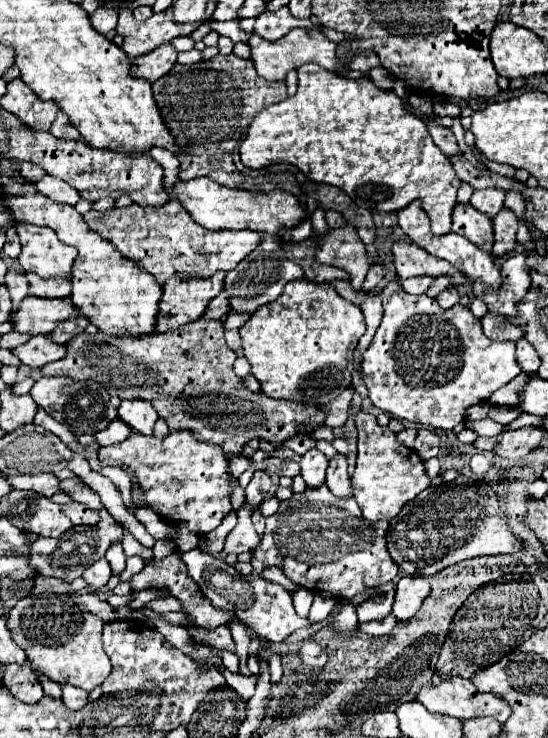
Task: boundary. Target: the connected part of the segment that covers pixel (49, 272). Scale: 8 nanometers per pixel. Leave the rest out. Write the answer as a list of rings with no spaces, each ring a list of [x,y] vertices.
[[[21,222],[17,224],[17,234],[23,248],[19,254],[19,264],[25,272],[33,272],[41,278],[71,274],[71,264],[78,251],[62,243],[51,228]]]

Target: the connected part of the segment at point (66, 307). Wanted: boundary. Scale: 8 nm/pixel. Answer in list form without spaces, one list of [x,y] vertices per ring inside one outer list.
[[[27,296],[13,318],[15,330],[25,334],[51,334],[55,324],[69,320],[71,316],[79,316],[79,308],[73,306],[69,298],[63,300],[43,300],[35,296]]]

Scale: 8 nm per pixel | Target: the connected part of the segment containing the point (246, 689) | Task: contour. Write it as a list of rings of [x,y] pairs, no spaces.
[[[224,667],[220,668],[219,672],[225,678],[228,685],[231,686],[243,700],[248,701],[254,695],[260,674],[246,677],[239,673],[233,674]]]

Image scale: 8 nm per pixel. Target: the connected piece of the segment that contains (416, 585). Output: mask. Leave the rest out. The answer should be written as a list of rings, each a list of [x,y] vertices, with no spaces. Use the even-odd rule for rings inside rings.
[[[403,576],[397,582],[397,594],[393,604],[393,616],[397,620],[409,620],[421,608],[431,588],[425,576]]]

